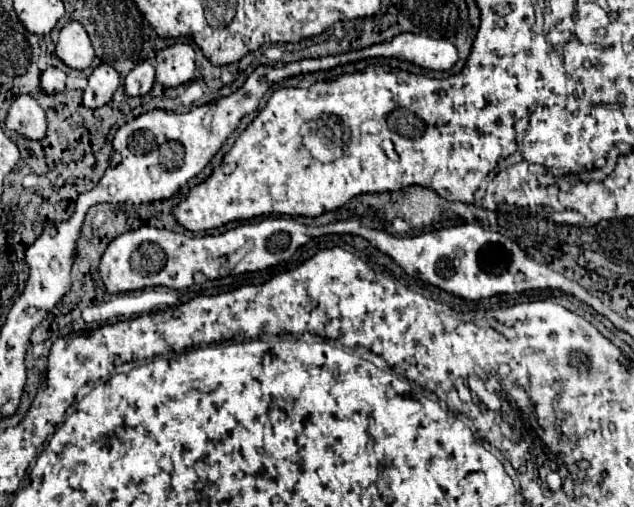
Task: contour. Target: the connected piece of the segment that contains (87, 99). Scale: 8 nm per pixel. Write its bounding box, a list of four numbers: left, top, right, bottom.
[84,65,120,109]

